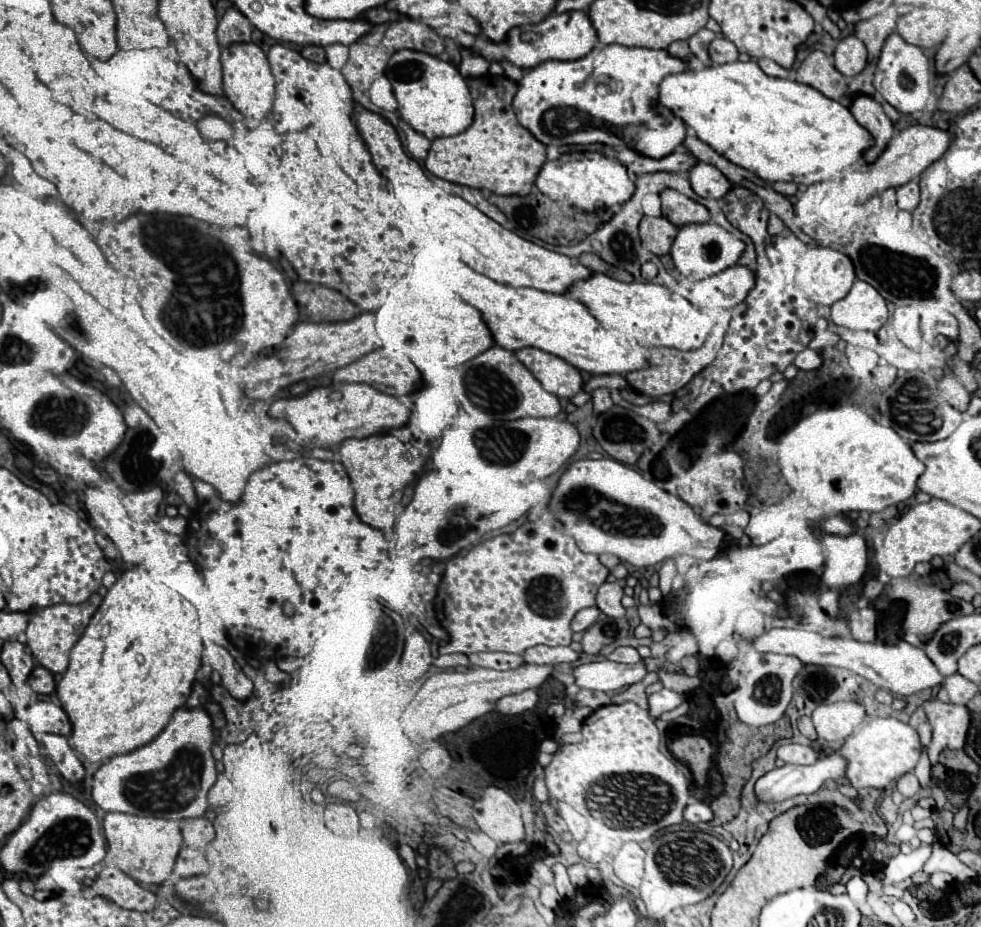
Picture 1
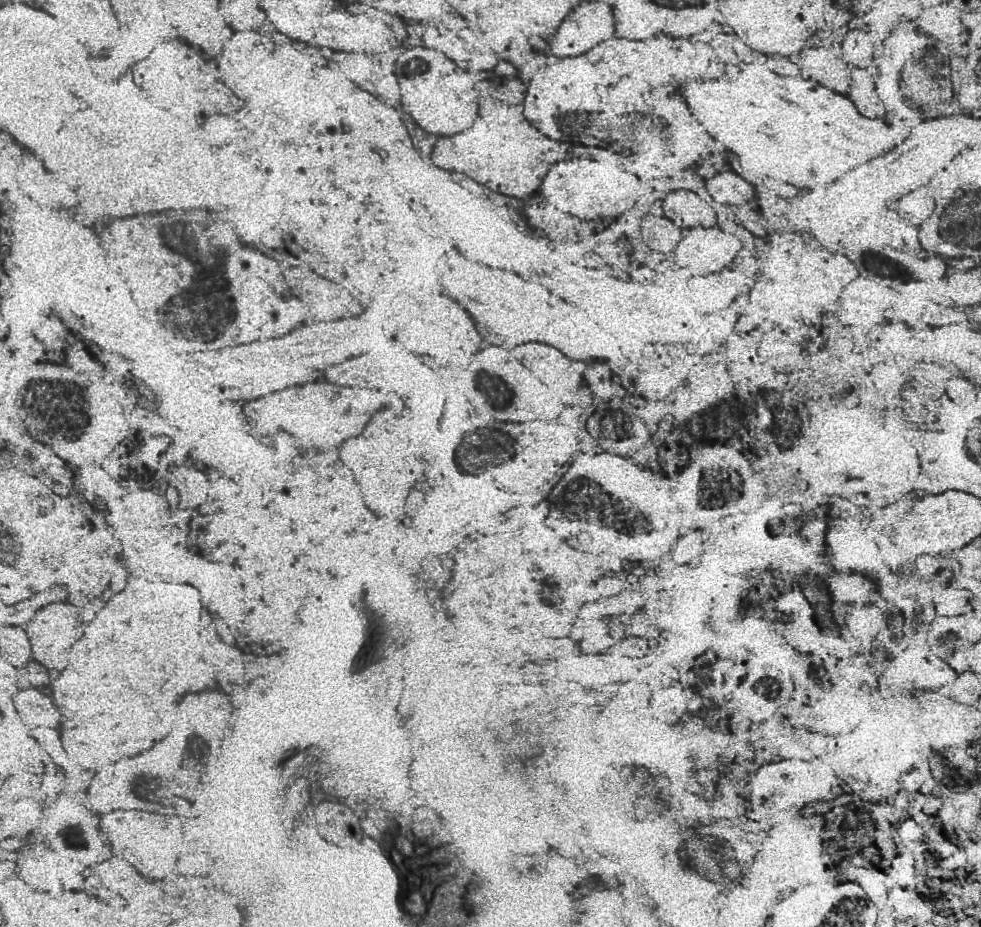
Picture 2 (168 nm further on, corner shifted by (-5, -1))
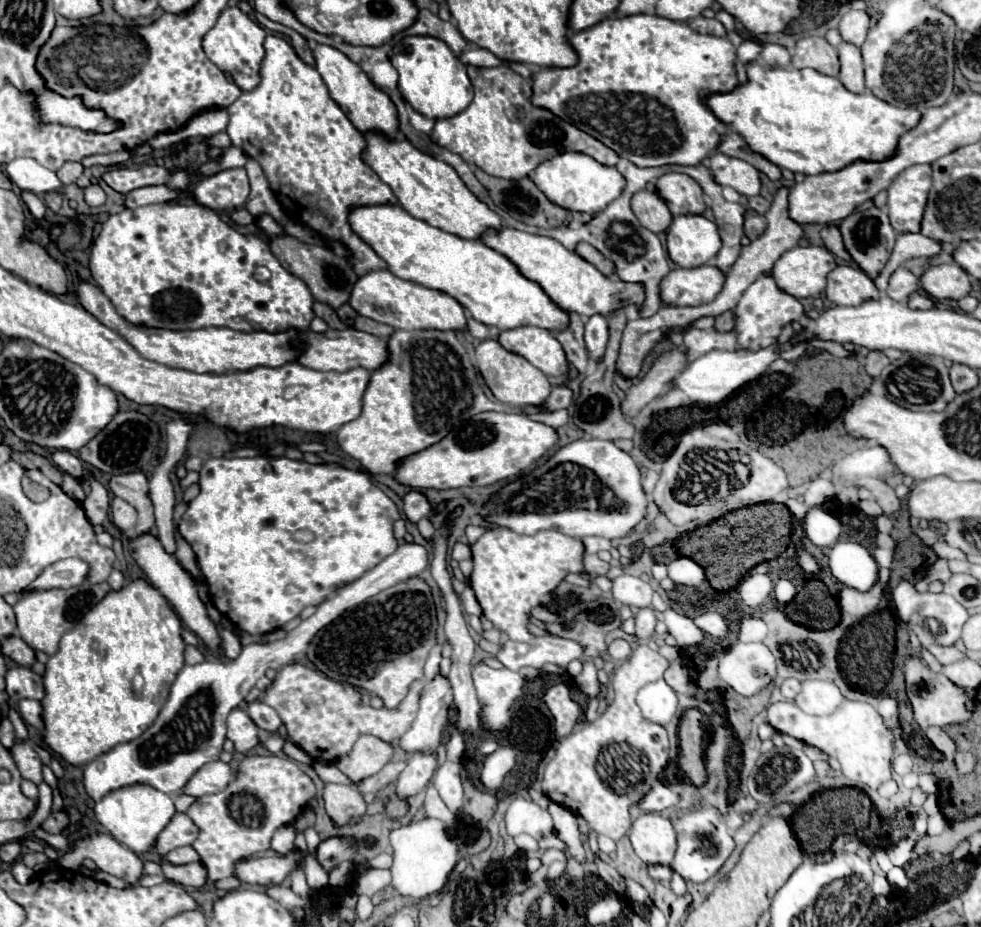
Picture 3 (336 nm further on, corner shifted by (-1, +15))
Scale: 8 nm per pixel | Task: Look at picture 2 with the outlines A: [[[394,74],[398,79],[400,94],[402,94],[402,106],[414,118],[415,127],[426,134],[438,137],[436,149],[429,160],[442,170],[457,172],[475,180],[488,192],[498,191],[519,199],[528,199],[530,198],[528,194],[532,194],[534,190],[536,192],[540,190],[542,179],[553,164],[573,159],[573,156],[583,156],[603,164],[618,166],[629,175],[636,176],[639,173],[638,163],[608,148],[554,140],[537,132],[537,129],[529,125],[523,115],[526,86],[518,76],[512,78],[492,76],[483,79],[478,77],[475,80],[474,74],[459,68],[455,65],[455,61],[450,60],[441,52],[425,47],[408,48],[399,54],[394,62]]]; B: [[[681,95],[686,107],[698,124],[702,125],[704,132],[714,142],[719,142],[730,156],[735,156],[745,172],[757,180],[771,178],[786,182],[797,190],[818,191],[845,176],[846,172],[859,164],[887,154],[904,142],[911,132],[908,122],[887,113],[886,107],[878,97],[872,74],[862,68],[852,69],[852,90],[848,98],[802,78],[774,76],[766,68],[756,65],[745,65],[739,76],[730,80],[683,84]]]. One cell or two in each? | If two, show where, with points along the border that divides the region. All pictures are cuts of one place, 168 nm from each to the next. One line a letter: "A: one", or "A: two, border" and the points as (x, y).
A: two, border (475, 80), (474, 91), (478, 98), (477, 117), (465, 129), (452, 135), (438, 137)
B: two, border (848, 97), (853, 107), (866, 117), (879, 118), (886, 112)

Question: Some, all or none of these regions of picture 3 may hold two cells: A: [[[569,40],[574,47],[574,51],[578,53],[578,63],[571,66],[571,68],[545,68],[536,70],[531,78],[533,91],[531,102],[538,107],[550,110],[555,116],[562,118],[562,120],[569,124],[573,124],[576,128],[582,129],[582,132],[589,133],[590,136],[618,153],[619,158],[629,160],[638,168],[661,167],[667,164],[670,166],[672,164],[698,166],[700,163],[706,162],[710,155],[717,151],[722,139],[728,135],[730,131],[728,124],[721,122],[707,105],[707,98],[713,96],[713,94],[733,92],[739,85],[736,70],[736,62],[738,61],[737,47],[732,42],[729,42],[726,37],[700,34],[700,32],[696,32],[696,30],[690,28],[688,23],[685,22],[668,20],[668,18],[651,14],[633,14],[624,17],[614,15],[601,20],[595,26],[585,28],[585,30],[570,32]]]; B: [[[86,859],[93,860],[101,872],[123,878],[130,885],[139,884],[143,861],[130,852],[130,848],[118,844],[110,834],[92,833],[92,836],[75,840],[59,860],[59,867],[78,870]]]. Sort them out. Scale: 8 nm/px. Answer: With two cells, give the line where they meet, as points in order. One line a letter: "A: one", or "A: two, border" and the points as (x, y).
A: one
B: one

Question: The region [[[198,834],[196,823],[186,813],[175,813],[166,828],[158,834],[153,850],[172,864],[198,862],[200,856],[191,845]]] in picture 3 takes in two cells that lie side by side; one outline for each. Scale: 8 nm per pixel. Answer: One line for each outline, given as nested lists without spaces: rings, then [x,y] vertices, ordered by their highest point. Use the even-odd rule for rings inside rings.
[[[175,813],[166,828],[158,834],[153,850],[164,858],[174,848],[193,844],[198,834],[196,823],[186,813]]]
[[[189,845],[170,850],[170,852],[166,853],[164,860],[172,864],[183,865],[200,861],[200,856],[198,856],[198,853],[192,848],[192,845]]]

